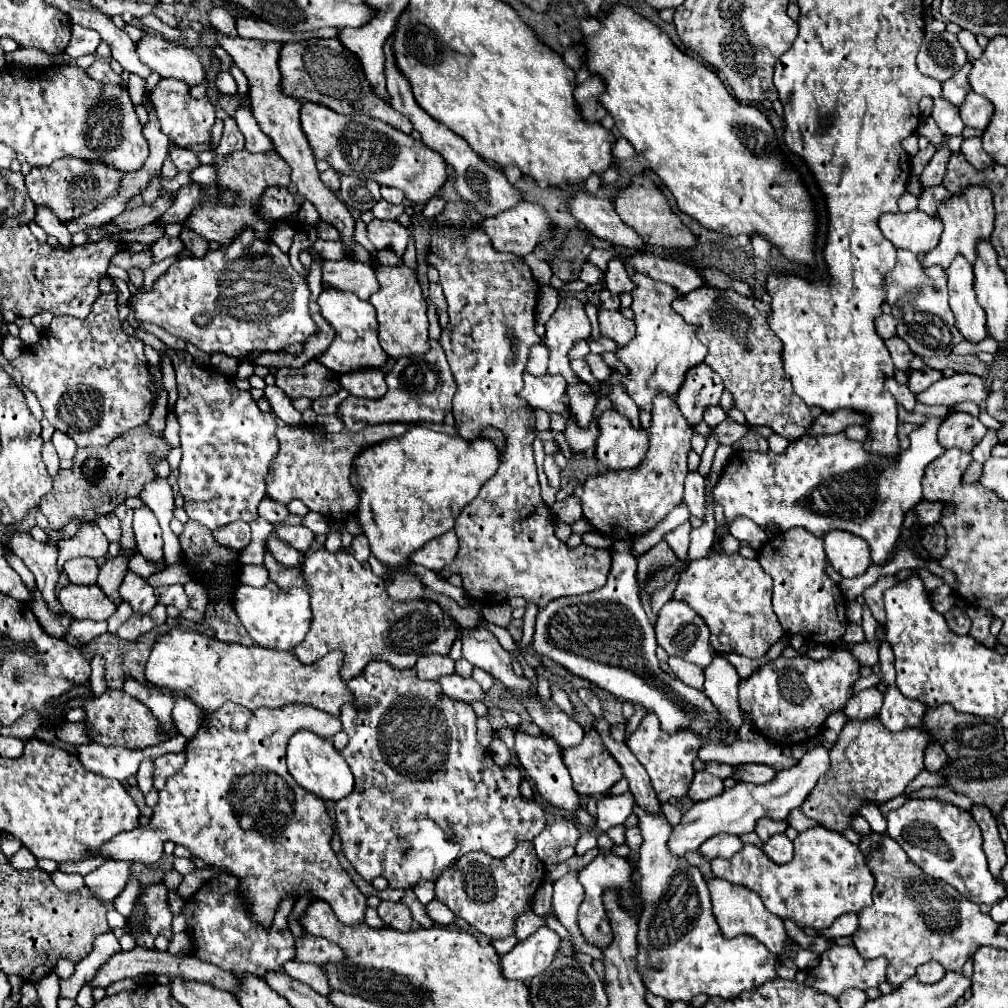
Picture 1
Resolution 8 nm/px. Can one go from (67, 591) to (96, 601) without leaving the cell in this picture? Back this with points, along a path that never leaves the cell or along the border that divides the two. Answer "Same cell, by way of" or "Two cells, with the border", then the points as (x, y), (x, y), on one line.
Same cell, by way of (81, 594)

